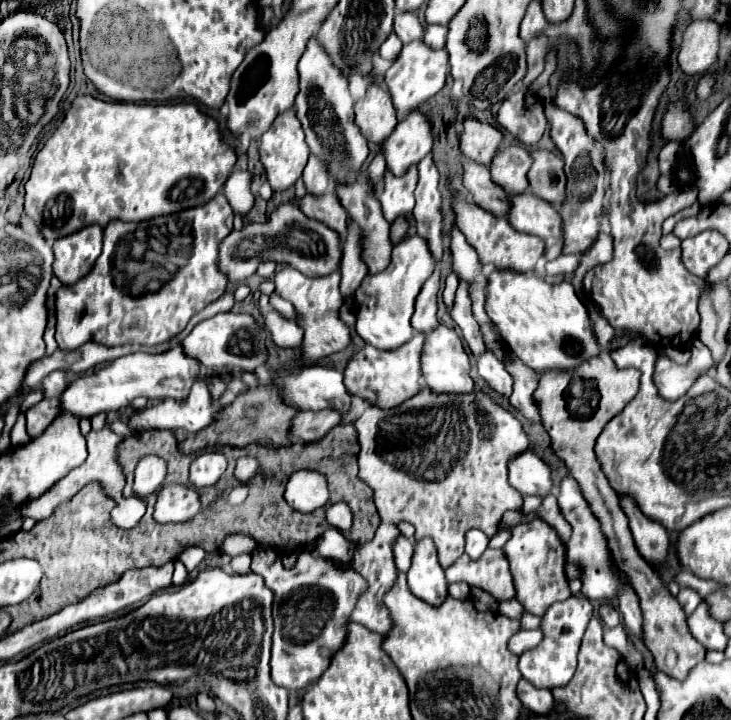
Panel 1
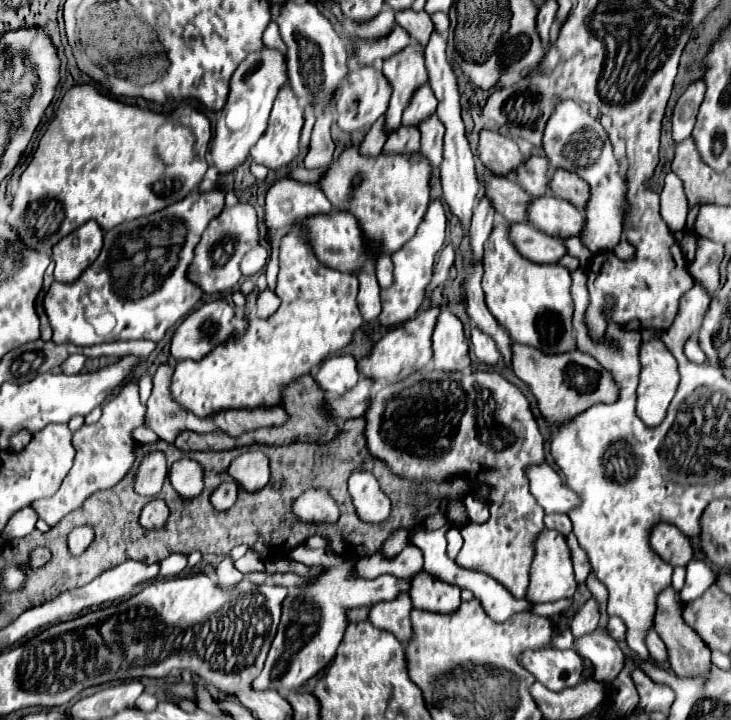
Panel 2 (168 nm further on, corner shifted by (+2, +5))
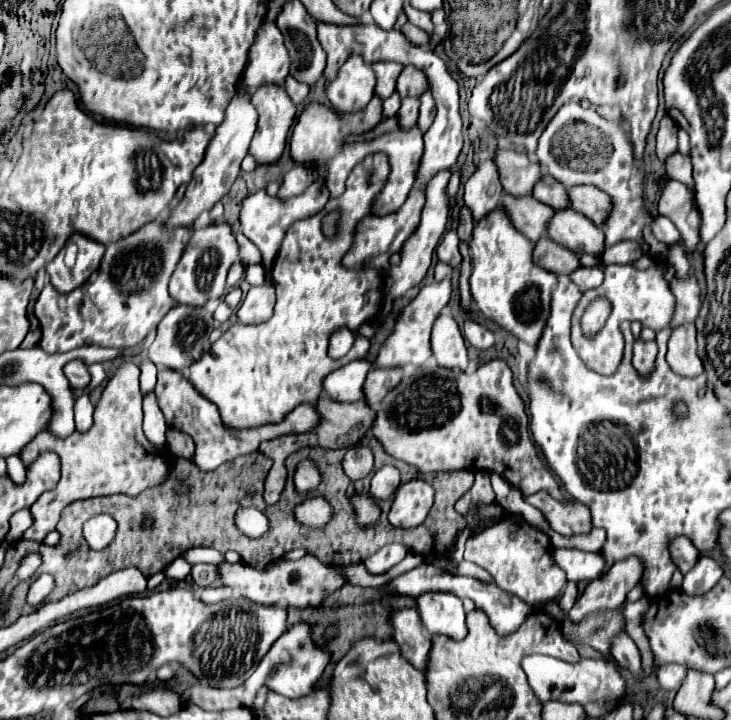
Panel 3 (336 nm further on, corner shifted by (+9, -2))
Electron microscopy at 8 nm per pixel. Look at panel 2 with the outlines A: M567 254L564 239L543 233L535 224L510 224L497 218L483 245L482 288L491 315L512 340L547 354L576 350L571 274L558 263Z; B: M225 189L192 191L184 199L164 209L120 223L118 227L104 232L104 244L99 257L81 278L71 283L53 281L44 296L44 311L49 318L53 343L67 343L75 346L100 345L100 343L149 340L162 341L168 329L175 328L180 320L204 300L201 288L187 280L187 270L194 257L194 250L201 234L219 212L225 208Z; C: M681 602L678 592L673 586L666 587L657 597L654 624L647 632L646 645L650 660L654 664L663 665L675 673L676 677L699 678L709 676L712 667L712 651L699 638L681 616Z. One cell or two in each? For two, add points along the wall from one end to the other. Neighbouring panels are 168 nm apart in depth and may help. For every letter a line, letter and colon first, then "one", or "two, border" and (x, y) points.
A: two, border (510, 224), (509, 237), (522, 254), (535, 262), (557, 263)
B: one
C: two, border (652, 627), (666, 646), (666, 665)

